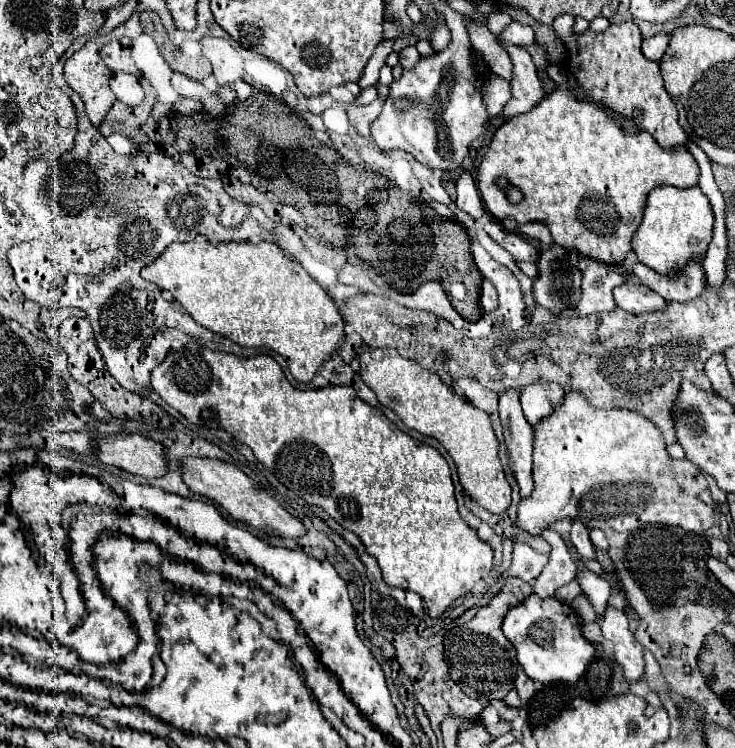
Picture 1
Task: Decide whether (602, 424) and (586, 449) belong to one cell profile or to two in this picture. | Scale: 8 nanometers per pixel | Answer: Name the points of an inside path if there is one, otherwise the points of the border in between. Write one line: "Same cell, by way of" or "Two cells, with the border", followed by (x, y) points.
Same cell, by way of (590, 434)

